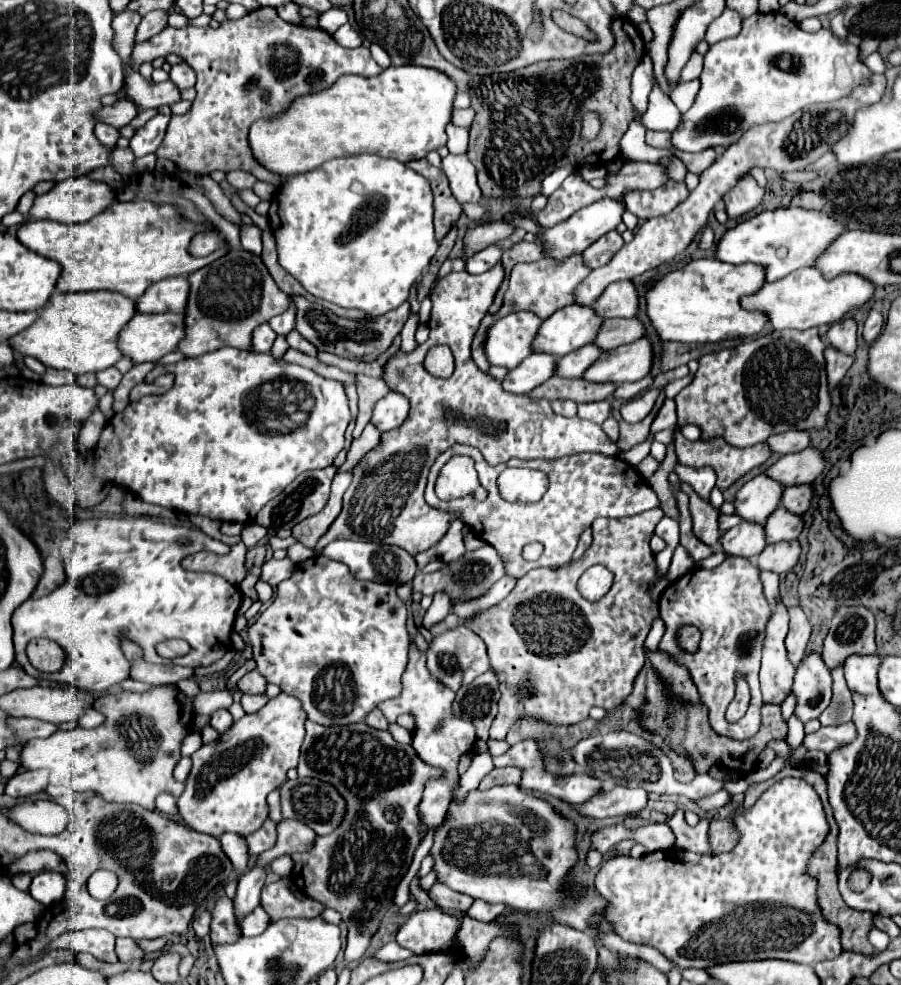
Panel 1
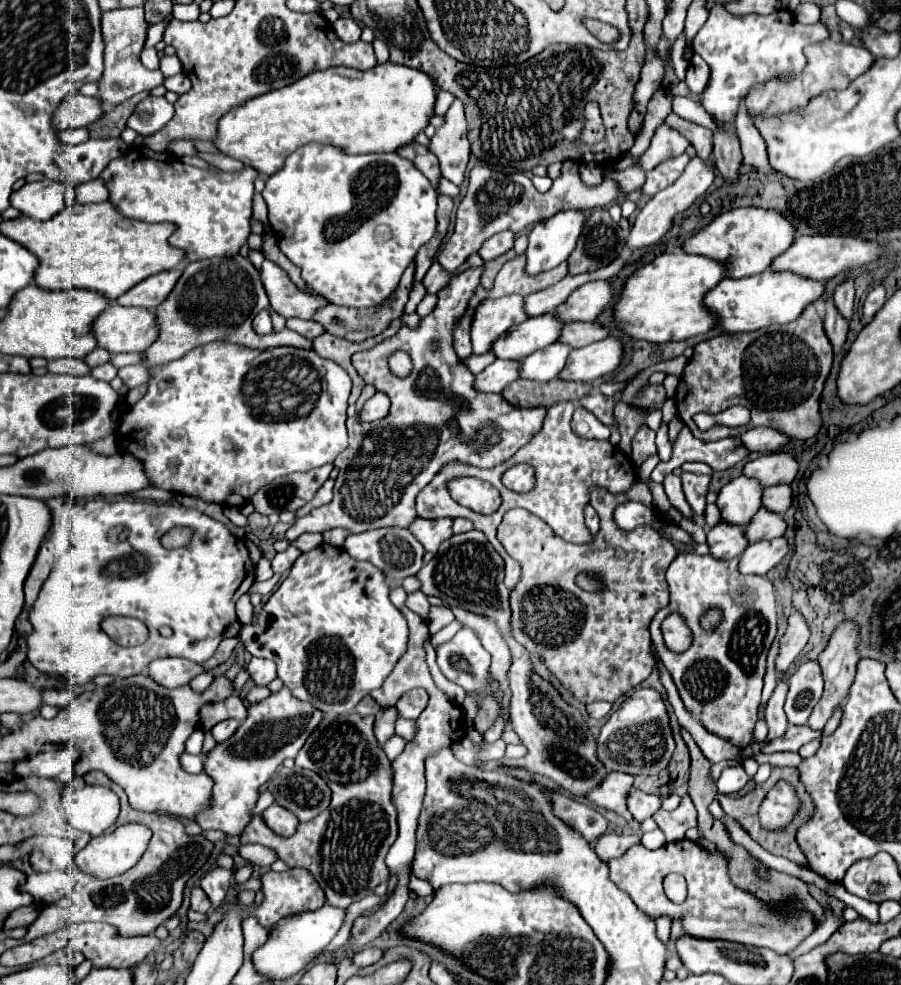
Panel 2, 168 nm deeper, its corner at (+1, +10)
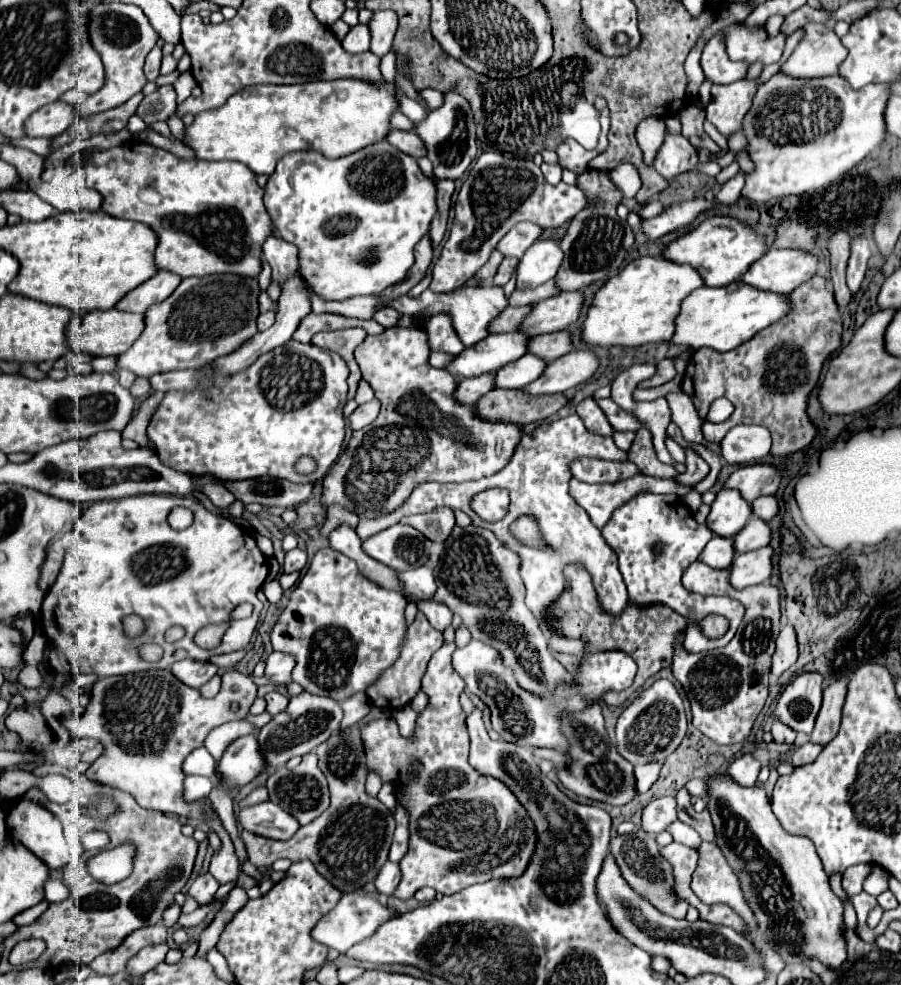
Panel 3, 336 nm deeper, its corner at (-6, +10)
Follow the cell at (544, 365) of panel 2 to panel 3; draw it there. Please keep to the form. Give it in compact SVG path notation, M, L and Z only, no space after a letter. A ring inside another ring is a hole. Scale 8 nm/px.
M526 353L524 357L520 357L518 361L508 363L506 367L502 367L496 373L496 387L504 387L504 389L522 389L528 383L532 383L534 379L542 377L542 371L546 369L548 361L544 359L536 359L536 355Z

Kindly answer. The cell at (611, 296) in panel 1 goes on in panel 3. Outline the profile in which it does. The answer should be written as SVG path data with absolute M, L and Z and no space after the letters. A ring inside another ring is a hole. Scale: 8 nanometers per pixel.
M562 291L556 297L550 297L546 301L540 301L526 321L520 325L520 331L526 331L528 335L542 335L542 333L554 333L568 329L570 325L578 323L580 311L584 305L584 291Z

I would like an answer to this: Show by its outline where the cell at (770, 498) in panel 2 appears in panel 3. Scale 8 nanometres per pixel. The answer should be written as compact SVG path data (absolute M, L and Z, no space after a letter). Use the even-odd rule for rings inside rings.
M766 495L766 497L758 497L752 501L752 511L756 517L770 521L774 515L778 515L778 499L776 495Z

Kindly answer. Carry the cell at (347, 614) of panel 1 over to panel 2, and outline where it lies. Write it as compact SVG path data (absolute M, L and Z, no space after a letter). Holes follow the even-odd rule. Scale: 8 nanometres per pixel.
M323 543L299 555L287 579L265 603L257 623L243 627L239 639L253 657L265 657L277 663L279 679L297 699L309 701L327 715L341 715L355 711L355 705L369 691L383 685L383 679L387 679L407 649L407 635L407 621L389 601L389 587L383 573L375 565L357 561L347 551Z

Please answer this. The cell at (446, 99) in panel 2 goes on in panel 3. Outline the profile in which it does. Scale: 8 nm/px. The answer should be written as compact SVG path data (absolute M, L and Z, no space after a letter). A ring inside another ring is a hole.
M424 89L424 91L420 91L420 93L422 93L422 97L426 99L426 103L428 103L432 109L438 109L438 107L442 105L444 93L440 93L440 91L434 91L434 89Z

